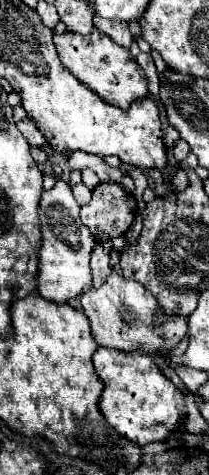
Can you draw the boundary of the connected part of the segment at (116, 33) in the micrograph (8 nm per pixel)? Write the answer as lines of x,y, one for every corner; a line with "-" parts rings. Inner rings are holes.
96,16
96,18
94,18
94,26
96,26
100,32
108,34
112,40
116,40
116,44
130,48
132,34
130,34
126,22
122,22
122,20
106,20
106,18

